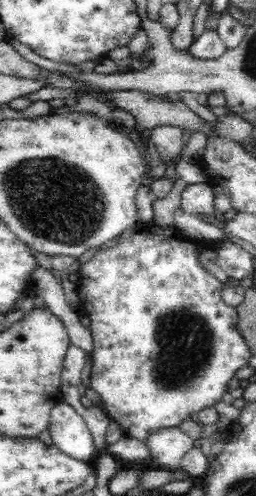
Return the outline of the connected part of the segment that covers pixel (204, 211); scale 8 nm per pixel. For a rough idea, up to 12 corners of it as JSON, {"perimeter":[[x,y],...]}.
{"perimeter":[[186,184],[179,207],[202,220],[214,217],[208,184]]}

